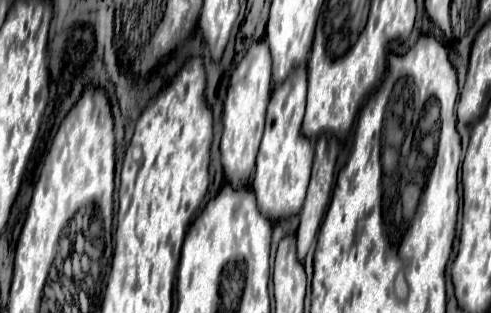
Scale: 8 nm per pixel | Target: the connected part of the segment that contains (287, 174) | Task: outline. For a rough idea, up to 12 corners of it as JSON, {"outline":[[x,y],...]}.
{"outline":[[305,64],[273,86],[251,188],[273,220],[299,214],[311,140]]}

